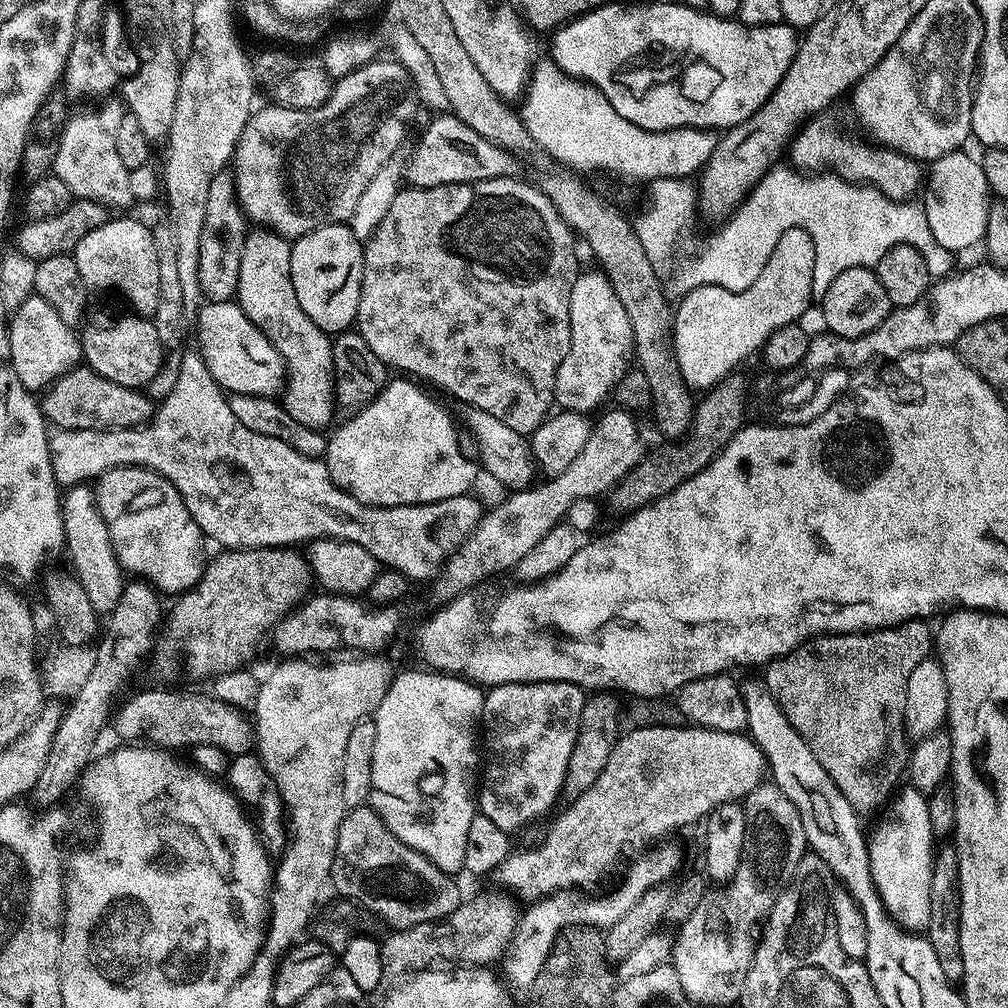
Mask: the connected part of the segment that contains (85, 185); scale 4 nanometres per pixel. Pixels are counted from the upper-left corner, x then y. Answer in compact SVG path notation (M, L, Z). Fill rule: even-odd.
M120 102L103 104L99 105L101 108L97 112L86 112L78 117L75 115L64 125L52 172L62 178L66 186L70 186L73 197L90 199L112 210L133 207L132 173L126 166L122 166L117 149L118 125L122 123L126 109Z

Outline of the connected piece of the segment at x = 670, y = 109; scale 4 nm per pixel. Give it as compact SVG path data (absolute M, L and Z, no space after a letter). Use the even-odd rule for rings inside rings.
M605 2L600 8L594 8L583 16L569 20L567 24L557 27L551 33L552 52L550 58L569 76L577 77L593 84L607 98L610 106L626 118L626 122L634 122L642 130L665 132L675 128L706 128L709 130L727 130L736 124L746 122L774 94L774 90L782 82L786 70L790 70L790 62L794 62L798 47L798 32L791 24L741 24L739 19L715 16L708 10L688 8L682 2L676 4L612 4Z

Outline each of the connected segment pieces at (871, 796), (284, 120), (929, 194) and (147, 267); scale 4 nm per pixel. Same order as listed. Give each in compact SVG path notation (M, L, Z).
M908 620L905 624L896 624L893 628L877 628L874 632L841 632L835 636L813 636L805 644L800 644L794 650L790 650L790 654L776 657L771 664L767 665L765 672L768 673L762 676L763 683L768 685L770 694L778 702L782 714L786 714L790 726L794 726L794 730L798 730L798 734L802 734L806 746L810 746L810 750L814 750L814 758L818 758L818 762L822 762L826 774L830 774L830 778L834 778L834 786L838 786L838 790L842 790L842 794L856 813L865 814L865 812L874 811L875 808L883 809L893 793L897 791L896 783L899 782L900 776L902 780L908 767L910 744L906 739L904 718L910 703L908 695L910 673L914 671L914 666L918 666L918 662L929 659L934 648L933 629L931 627L928 629L926 625L924 620Z
M380 59L354 69L349 76L339 77L330 98L322 106L306 110L257 107L253 111L236 142L234 157L236 197L245 217L253 225L295 242L299 236L324 224L351 221L358 198L362 198L366 186L370 186L370 178L395 157L392 155L404 140L404 124L415 118L418 109L408 71L395 59Z
M967 151L951 152L942 158L931 161L929 170L926 172L926 183L922 188L922 207L926 214L926 222L930 222L930 231L934 233L934 238L938 238L941 246L946 246L954 254L960 254L963 248L972 248L981 243L986 230L986 218L990 207L990 193L986 174L982 174L982 166L979 159L974 155L967 156Z
M108 218L104 224L90 230L75 248L78 274L82 274L84 287L89 290L109 288L112 292L121 292L135 315L155 317L160 305L157 243L157 237L152 237L151 230L142 221Z

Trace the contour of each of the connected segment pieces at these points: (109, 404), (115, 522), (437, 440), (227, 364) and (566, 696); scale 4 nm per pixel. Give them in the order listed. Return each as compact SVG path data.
M82 364L61 376L49 387L41 401L45 419L57 429L128 429L143 427L155 415L155 401L137 388L121 386L102 378L96 371Z
M112 468L95 481L94 499L98 506L98 510L102 514L102 518L108 527L114 554L118 558L118 562L125 573L131 574L133 577L139 578L141 581L147 581L148 584L153 586L156 592L160 594L165 594L165 592L172 592L171 594L183 594L187 592L188 589L196 587L196 583L199 582L200 575L204 573L206 567L206 555L204 556L204 548L200 545L200 540L202 541L202 533L200 527L194 522L190 510L186 510L186 502L178 494L176 487L172 485L165 476L159 476L157 472L151 472L148 468Z
M408 378L389 379L387 386L358 415L347 417L343 421L344 425L333 436L327 437L326 463L330 478L358 502L375 508L433 504L473 491L472 483L478 473L477 461L464 457L451 416L416 384L419 383Z
M217 300L203 305L205 308L196 316L196 344L200 357L206 362L206 370L231 395L260 395L275 397L286 382L284 359L278 350L246 318L239 304Z
M534 682L533 684L497 684L487 689L484 697L484 713L479 718L482 725L482 756L488 761L482 764L482 779L478 784L478 812L479 815L490 818L490 822L494 822L494 826L498 826L498 830L509 834L515 834L519 828L524 827L530 820L536 819L538 816L544 815L557 799L561 799L564 790L564 779L566 778L566 770L570 766L570 754L574 750L574 742L580 733L580 719L582 718L582 710L586 699L585 689L578 687L577 684L570 682Z

